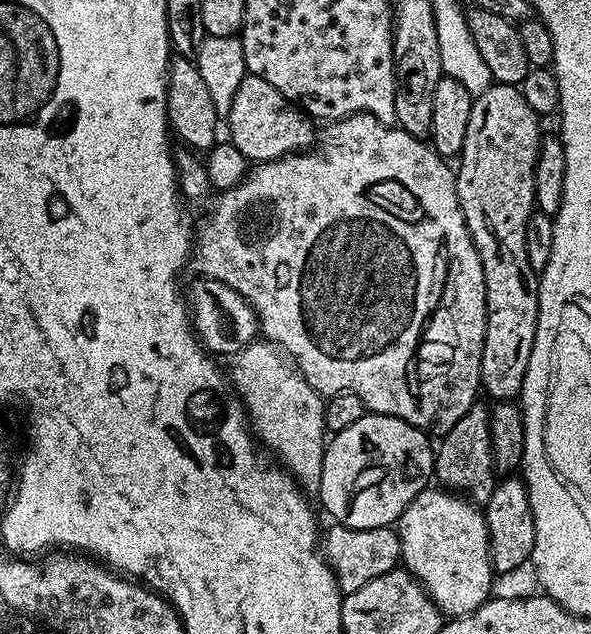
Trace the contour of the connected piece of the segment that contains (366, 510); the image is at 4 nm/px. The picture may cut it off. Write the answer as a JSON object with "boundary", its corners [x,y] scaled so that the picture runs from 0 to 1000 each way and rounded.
{"boundary":[[[619,650],[614,661],[607,661],[607,667],[594,667],[594,674],[587,674],[580,680],[562,685],[560,694],[550,703],[550,722],[547,724],[547,743],[543,744],[543,768],[540,773],[540,785],[543,784],[543,797],[553,808],[563,814],[562,820],[574,828],[585,828],[589,834],[633,834],[635,831],[648,831],[650,828],[663,830],[677,815],[684,803],[695,793],[695,787],[702,787],[728,763],[729,754],[736,746],[736,708],[729,700],[728,685],[717,683],[712,677],[704,677],[695,667],[689,667],[673,658],[657,658],[646,651]]]}

